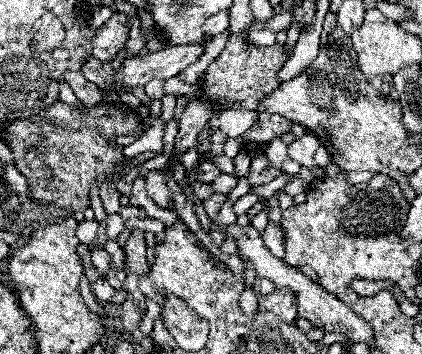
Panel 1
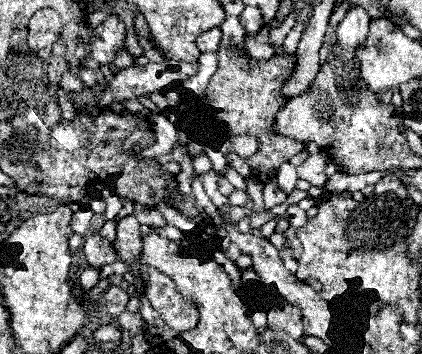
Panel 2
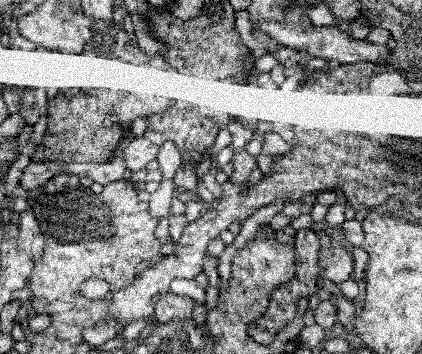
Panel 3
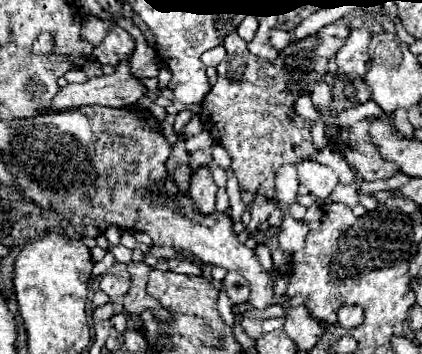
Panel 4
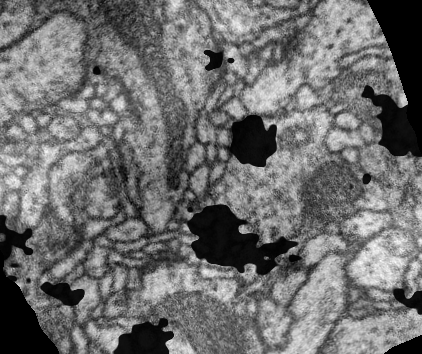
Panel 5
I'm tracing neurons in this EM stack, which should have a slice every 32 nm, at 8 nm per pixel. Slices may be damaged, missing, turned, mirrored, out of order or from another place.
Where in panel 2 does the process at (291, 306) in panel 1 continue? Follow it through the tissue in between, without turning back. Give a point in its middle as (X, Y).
(290, 320)

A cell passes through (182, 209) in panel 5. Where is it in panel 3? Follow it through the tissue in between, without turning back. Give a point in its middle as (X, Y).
(185, 176)

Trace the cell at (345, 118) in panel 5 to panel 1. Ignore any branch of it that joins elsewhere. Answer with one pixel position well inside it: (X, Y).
(262, 10)

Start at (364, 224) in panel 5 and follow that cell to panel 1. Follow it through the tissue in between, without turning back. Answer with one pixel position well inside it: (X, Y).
(350, 13)

